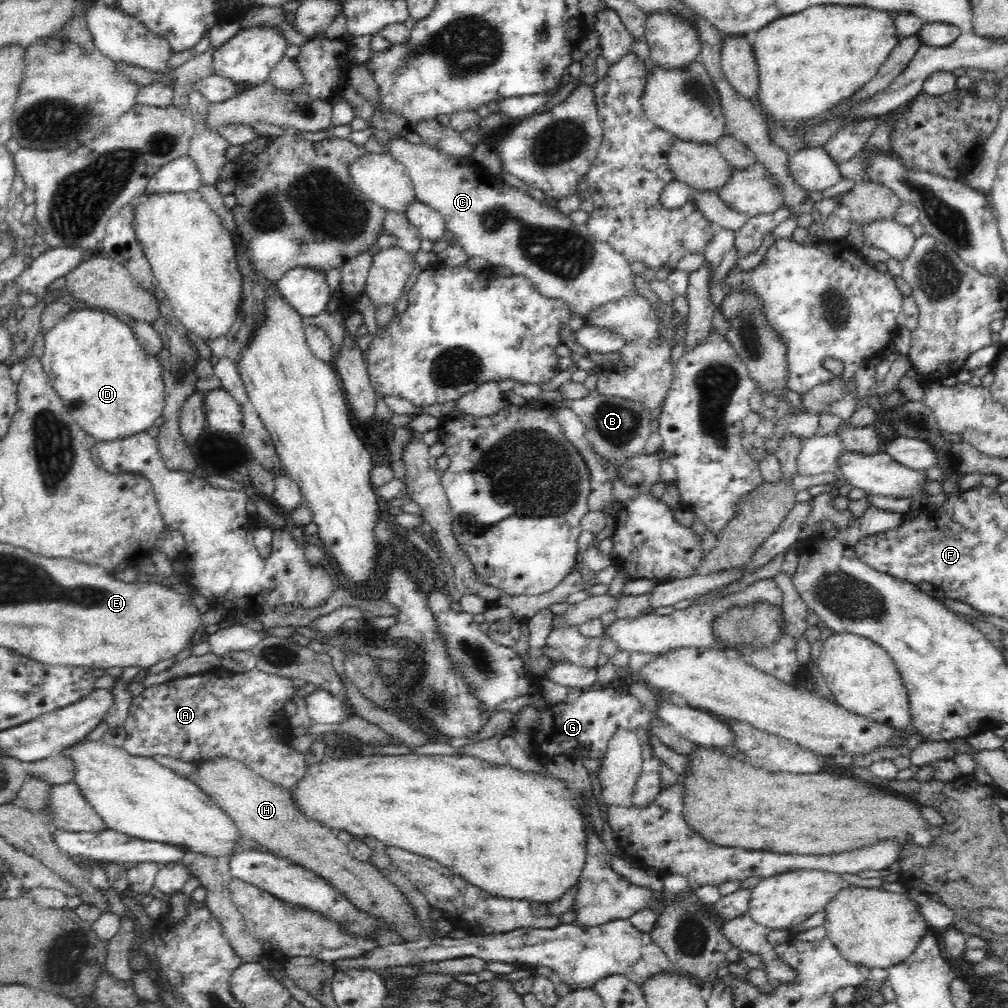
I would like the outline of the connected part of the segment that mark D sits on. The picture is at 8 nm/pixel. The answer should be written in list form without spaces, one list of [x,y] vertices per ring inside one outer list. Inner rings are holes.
[[[85,306],[78,309],[71,309],[64,318],[58,320],[58,322],[44,334],[45,348],[40,358],[44,372],[48,375],[53,390],[64,401],[66,408],[69,409],[69,413],[73,416],[73,419],[87,432],[87,434],[92,435],[97,441],[113,441],[144,432],[151,426],[154,426],[154,420],[161,416],[165,405],[165,386],[162,365],[157,356],[149,355],[142,348],[142,345],[138,343],[137,336],[134,335],[134,331],[132,331],[132,327],[130,327],[129,324],[124,323],[118,319],[117,315],[112,315],[104,309]]]

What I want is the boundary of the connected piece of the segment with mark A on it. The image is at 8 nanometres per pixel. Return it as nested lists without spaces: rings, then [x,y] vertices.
[[[255,667],[246,673],[230,674],[224,670],[224,676],[194,674],[150,686],[135,696],[130,704],[130,715],[124,725],[127,736],[123,749],[132,756],[150,758],[154,754],[160,754],[184,762],[193,762],[201,758],[230,757],[244,763],[251,771],[266,780],[291,790],[307,771],[306,755],[294,749],[288,741],[292,729],[284,711],[284,704],[294,695],[296,684],[292,678],[262,672]]]

